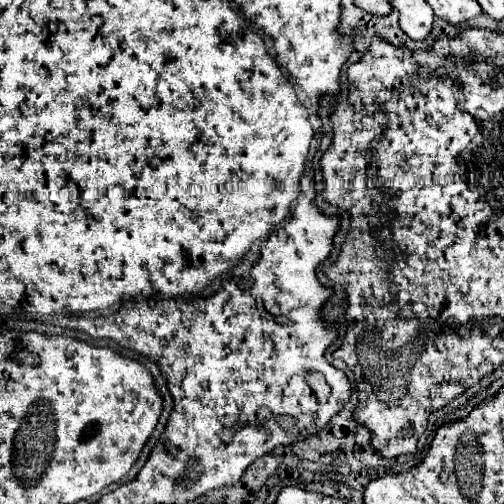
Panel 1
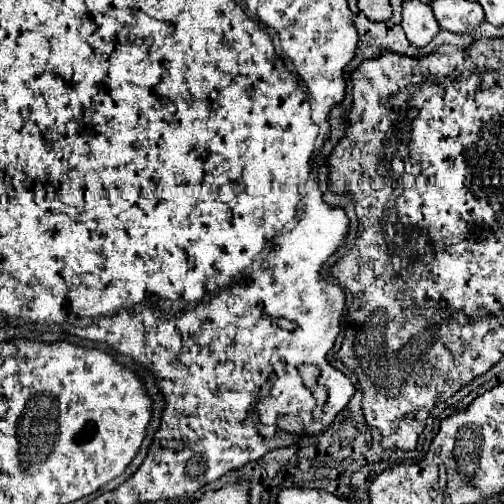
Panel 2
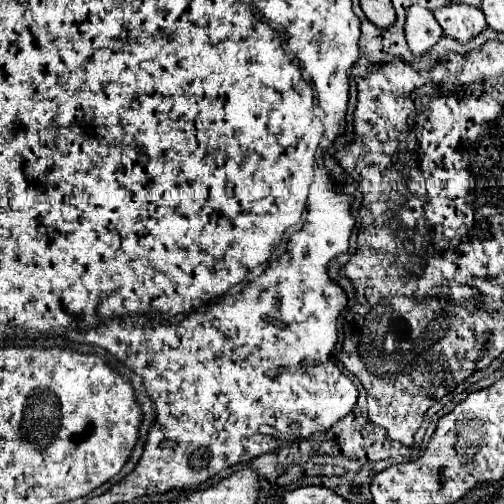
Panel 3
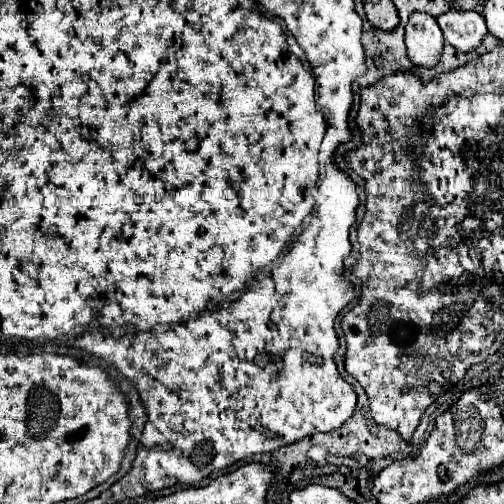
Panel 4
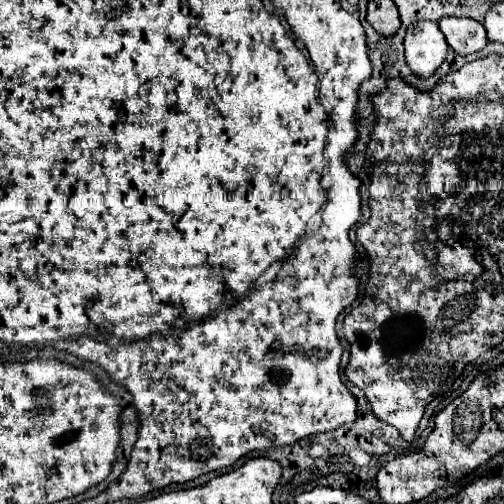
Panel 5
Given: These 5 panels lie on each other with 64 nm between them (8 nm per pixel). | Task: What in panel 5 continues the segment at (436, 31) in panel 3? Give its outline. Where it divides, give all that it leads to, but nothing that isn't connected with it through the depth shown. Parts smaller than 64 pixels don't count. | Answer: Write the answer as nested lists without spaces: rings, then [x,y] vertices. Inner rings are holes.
[[[418,20],[406,28],[406,62],[414,74],[428,78],[444,62],[448,42],[436,22]]]

